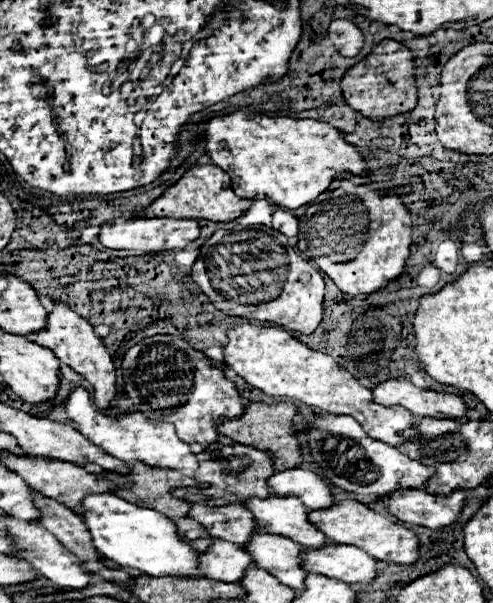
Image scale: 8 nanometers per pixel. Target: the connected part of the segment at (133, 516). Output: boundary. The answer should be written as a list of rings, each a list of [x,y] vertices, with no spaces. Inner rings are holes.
[[[92,494],[84,498],[84,522],[102,556],[124,568],[136,568],[148,576],[200,578],[198,552],[178,536],[176,524],[162,512],[140,508],[116,494]]]

